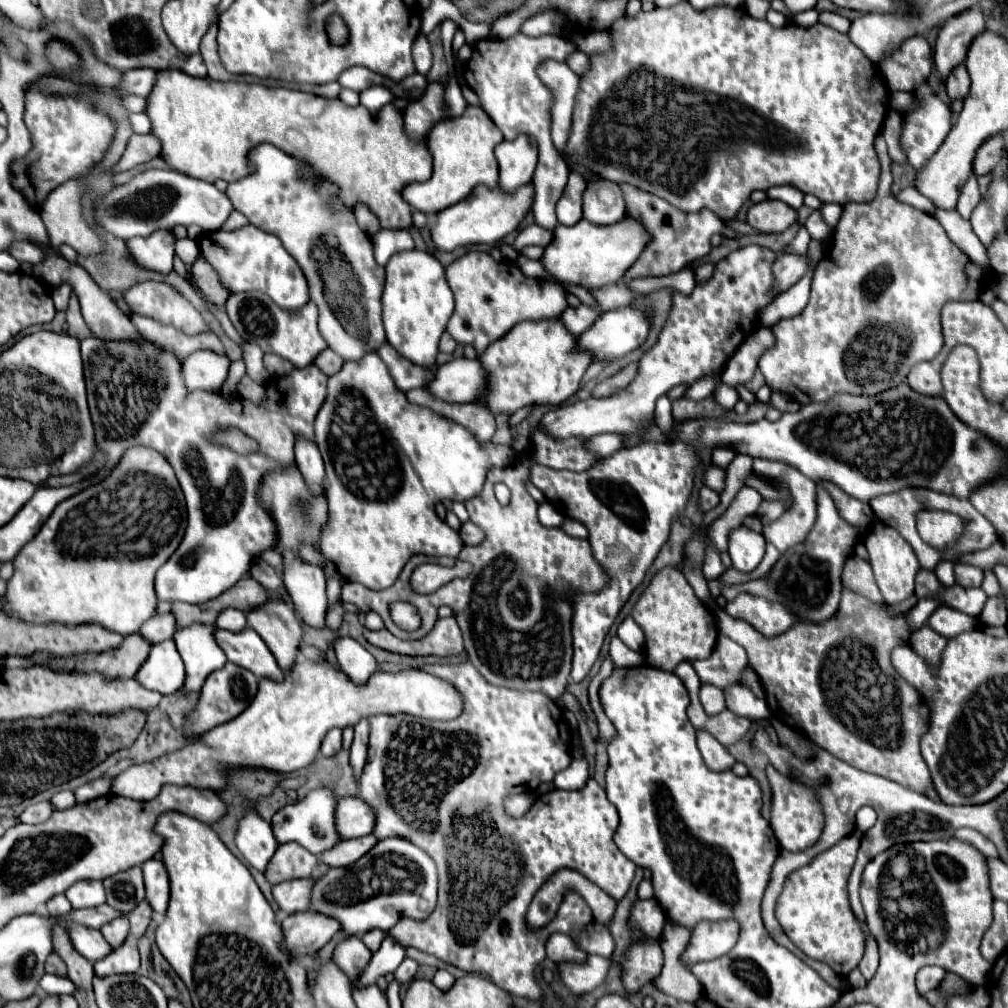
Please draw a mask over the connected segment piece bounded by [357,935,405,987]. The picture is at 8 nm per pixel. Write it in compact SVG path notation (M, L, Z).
M387 935L379 947L379 953L371 957L365 973L359 977L357 987L371 985L377 981L377 977L393 973L403 959L405 959L405 947L399 941L395 941L391 935Z

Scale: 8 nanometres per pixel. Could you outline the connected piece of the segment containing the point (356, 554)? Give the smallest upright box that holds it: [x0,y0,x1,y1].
[315,353,513,591]

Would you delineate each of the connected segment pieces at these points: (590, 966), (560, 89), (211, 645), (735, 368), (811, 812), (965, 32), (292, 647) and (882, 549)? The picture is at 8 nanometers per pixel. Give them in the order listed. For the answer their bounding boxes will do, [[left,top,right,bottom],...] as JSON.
[[559,955,611,995],[537,61,579,155],[175,623,227,691],[721,327,775,387],[767,763,823,851],[933,9,987,81],[247,599,303,673],[865,525,921,605]]

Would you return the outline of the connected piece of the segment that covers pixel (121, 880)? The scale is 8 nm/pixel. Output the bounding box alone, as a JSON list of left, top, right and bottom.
[103,867,145,913]

